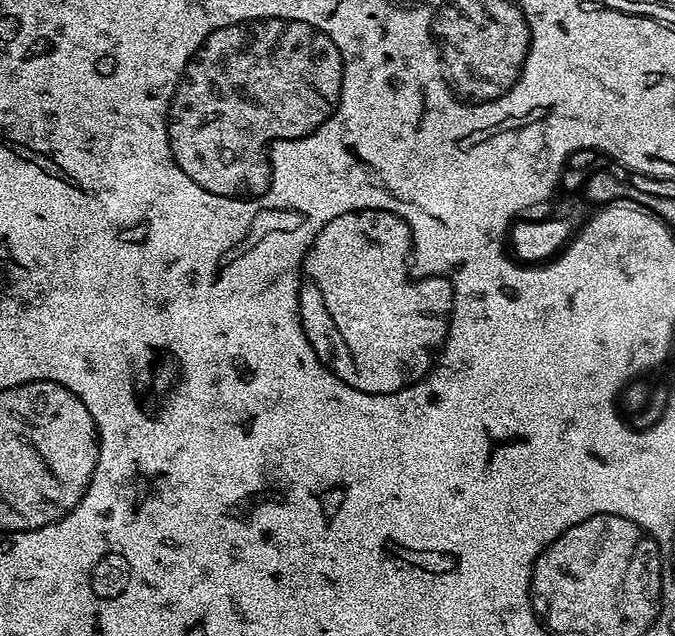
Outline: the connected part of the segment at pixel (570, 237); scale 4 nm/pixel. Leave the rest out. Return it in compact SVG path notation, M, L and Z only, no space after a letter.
M584 144L582 148L564 152L564 160L560 160L560 168L556 168L556 180L542 190L540 200L532 200L532 204L524 204L524 208L516 208L516 212L508 216L504 232L500 232L500 256L504 256L504 261L519 272L540 272L540 268L560 264L560 260L576 248L578 237L584 236L585 223L596 224L596 218L604 216L604 212L592 209L594 200L584 197L584 186L592 185L592 176L605 167L606 157L598 152L596 144Z

